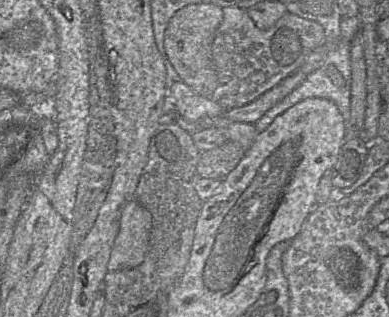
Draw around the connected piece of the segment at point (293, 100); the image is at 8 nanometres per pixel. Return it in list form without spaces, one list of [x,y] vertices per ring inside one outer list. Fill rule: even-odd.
[[[342,16],[341,23],[341,39],[336,43],[334,48],[328,51],[328,55],[324,65],[313,73],[309,74],[306,79],[297,86],[291,93],[284,97],[281,101],[270,108],[255,124],[257,133],[264,131],[273,120],[283,114],[286,110],[295,104],[308,98],[324,98],[336,104],[343,118],[347,121],[351,115],[351,59],[350,59],[350,43],[353,41],[357,33],[361,29],[361,21],[359,17]]]

